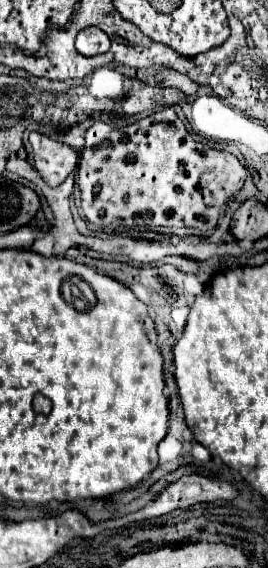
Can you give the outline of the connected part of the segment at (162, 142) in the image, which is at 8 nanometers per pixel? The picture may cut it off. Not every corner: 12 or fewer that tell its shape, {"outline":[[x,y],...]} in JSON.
{"outline":[[169,107],[97,119],[79,151],[31,131],[35,169],[79,163],[83,215],[217,225],[247,169]]}

